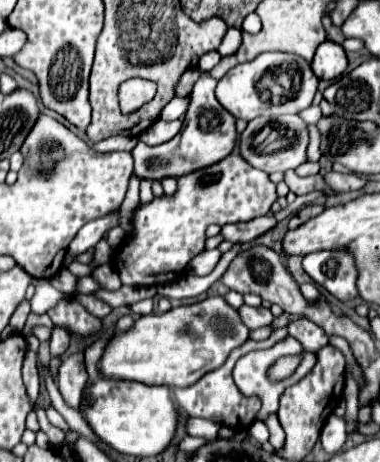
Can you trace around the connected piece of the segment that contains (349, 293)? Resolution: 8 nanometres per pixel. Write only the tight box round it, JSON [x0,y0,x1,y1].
[302,251,358,301]

